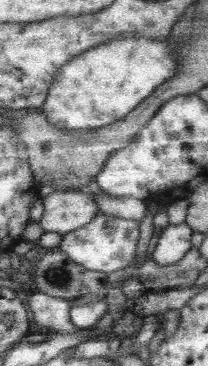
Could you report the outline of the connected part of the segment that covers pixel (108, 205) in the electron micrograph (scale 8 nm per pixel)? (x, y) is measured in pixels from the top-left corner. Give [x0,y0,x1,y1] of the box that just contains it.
[94,193,147,221]

